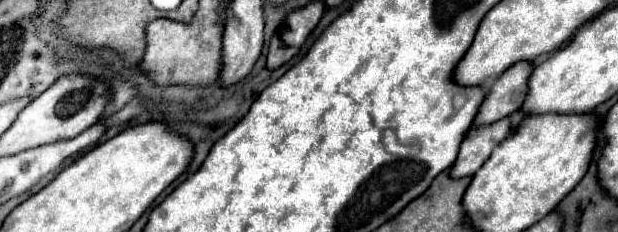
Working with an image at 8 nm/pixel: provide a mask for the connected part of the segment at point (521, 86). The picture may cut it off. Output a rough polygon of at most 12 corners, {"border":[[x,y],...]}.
{"border":[[531,64],[511,66],[491,84],[473,124],[493,124],[519,110]]}

